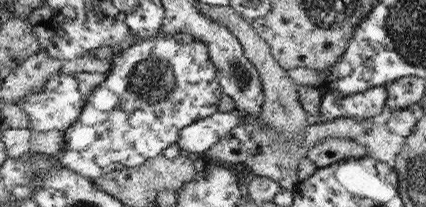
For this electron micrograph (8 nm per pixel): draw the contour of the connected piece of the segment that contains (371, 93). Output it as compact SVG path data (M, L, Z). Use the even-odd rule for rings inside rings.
M384 86L369 88L365 92L357 92L351 96L341 96L335 92L322 94L319 106L320 120L357 117L360 119L373 119L386 104L389 94Z

